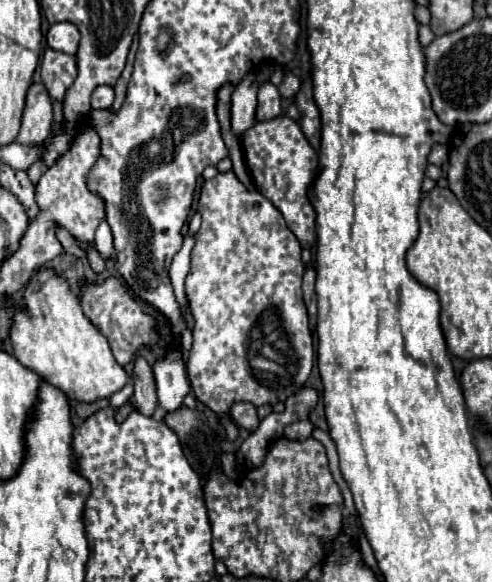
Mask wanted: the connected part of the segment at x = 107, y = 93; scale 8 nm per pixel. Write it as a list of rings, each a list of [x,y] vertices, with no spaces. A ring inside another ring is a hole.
[[[97,86],[95,94],[91,96],[91,106],[93,108],[111,108],[115,98],[115,92],[111,86]]]

